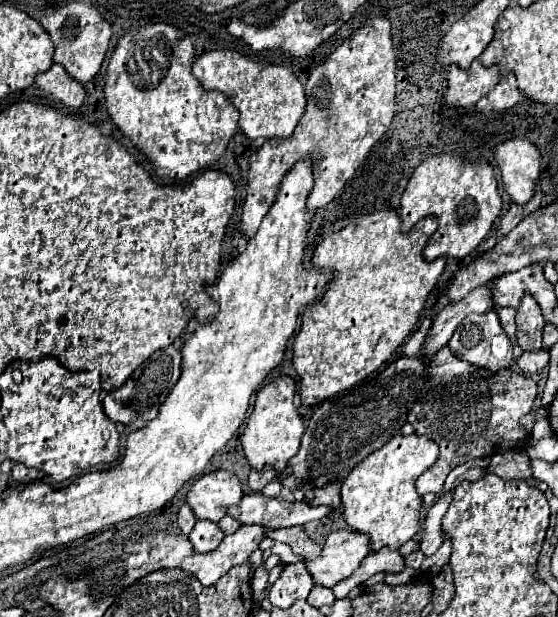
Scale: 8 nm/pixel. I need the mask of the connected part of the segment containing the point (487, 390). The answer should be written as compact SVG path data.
M447 346L431 358L429 376L431 388L423 390L421 400L413 404L407 418L419 436L435 440L441 448L435 464L417 478L419 496L427 492L441 494L447 474L467 460L523 446L527 432L519 426L519 418L531 412L537 396L537 384L531 378L509 372L509 368L489 374L483 368L455 358Z

